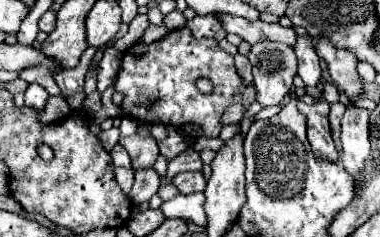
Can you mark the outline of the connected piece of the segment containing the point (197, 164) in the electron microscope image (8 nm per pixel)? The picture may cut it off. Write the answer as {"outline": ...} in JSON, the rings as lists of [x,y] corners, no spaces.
{"outline":[[[187,148],[185,152],[177,154],[175,158],[171,158],[171,160],[167,162],[167,174],[161,178],[161,186],[169,184],[169,180],[171,180],[175,174],[183,172],[183,170],[191,170],[191,172],[203,170],[203,162],[201,162],[201,158],[199,158],[199,152],[195,152],[193,148]]]}

